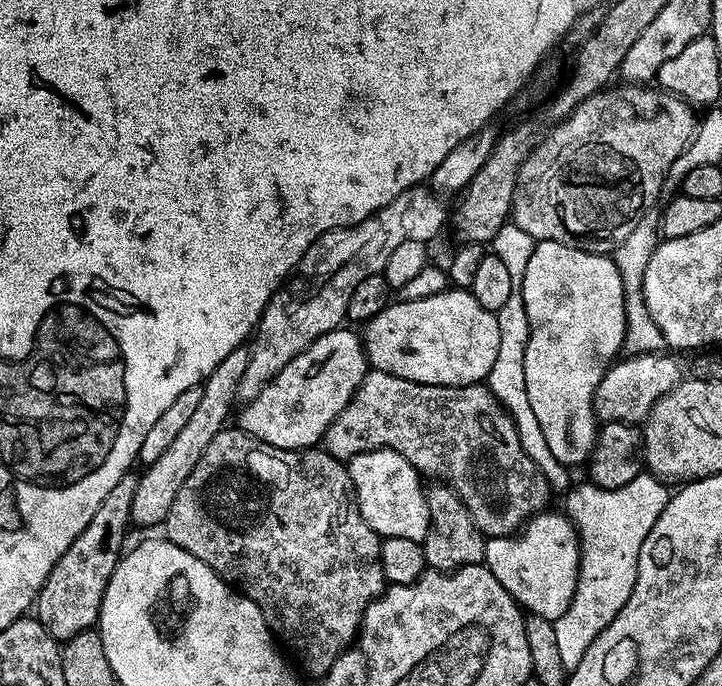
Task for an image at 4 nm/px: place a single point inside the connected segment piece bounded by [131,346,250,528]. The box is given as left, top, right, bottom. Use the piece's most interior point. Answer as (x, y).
(156, 488)

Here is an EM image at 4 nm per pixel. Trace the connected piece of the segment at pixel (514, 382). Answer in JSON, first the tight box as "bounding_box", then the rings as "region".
{"bounding_box":[486,322,569,490],"region":[[[527,322],[520,324],[520,332],[508,332],[507,327],[500,327],[498,330],[498,358],[494,358],[494,366],[490,370],[486,386],[504,411],[512,417],[525,454],[532,459],[536,469],[548,480],[549,489],[556,490],[556,488],[567,486],[569,469],[560,464],[554,458],[554,454],[550,454],[550,446],[546,446],[546,437],[542,435],[542,426],[538,426],[538,418],[534,418],[534,409],[530,407],[530,398],[526,395],[524,359],[526,358],[526,342],[529,334],[530,326]]]}

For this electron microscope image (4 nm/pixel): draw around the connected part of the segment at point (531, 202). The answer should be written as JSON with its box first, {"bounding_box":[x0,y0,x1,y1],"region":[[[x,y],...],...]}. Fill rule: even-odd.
{"bounding_box":[510,84,696,254],"region":[[[620,84],[611,88],[601,89],[591,95],[590,98],[584,99],[572,111],[565,120],[553,123],[552,128],[544,135],[541,135],[536,141],[532,153],[524,159],[524,164],[520,171],[516,173],[516,193],[512,196],[512,211],[510,213],[511,223],[516,224],[526,234],[530,234],[533,240],[553,240],[562,242],[566,246],[581,248],[587,252],[598,252],[601,254],[612,254],[620,243],[626,238],[632,230],[636,221],[648,208],[657,203],[656,199],[661,199],[663,190],[663,180],[667,178],[667,172],[672,166],[672,162],[682,154],[688,147],[695,134],[696,117],[692,111],[693,107],[686,101],[675,95],[667,95],[660,103],[661,93],[657,89],[650,89],[645,85]]]}

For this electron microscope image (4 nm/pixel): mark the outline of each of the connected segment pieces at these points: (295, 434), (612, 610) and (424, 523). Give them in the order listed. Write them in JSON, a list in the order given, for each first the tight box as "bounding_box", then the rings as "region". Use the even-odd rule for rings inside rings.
[{"bounding_box":[238,326,369,449],"region":[[[348,326],[330,330],[306,346],[298,358],[286,362],[263,390],[243,405],[238,427],[275,448],[315,449],[323,441],[330,422],[342,414],[369,371],[361,337],[357,333],[355,336]]]},{"bounding_box":[553,472,670,670],"region":[[[641,472],[633,481],[619,487],[618,490],[606,491],[588,480],[583,483],[567,494],[564,504],[565,515],[576,526],[577,536],[580,539],[579,578],[576,580],[575,594],[566,614],[553,621],[558,654],[561,655],[562,666],[566,670],[574,669],[578,666],[578,662],[582,662],[582,655],[589,649],[590,643],[614,620],[633,593],[642,542],[668,504],[670,495],[669,487],[659,477],[649,472]]]},{"bounding_box":[346,448,430,542],"region":[[[379,448],[352,457],[346,467],[352,479],[356,508],[377,536],[410,538],[423,542],[430,526],[430,514],[424,497],[426,488],[420,485],[422,477],[414,465],[406,462],[406,458],[394,450]]]}]

